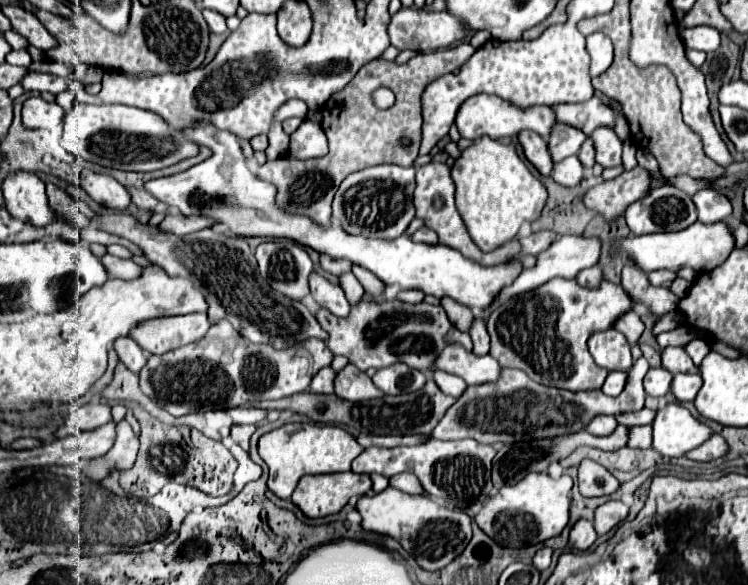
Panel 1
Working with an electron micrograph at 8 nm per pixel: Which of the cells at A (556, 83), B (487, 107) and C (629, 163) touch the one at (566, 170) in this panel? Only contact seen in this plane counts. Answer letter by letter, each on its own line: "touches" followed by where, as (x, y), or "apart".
A: apart
B: apart
C: apart

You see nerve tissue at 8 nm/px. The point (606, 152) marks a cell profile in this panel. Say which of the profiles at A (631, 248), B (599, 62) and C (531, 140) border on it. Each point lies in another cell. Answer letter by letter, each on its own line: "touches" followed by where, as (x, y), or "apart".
A: apart
B: apart
C: apart

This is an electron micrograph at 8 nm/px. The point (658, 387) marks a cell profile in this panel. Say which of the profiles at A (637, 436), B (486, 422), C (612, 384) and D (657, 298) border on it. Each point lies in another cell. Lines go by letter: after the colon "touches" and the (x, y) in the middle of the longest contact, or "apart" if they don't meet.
A: apart
B: touches (642, 381)
C: apart
D: apart

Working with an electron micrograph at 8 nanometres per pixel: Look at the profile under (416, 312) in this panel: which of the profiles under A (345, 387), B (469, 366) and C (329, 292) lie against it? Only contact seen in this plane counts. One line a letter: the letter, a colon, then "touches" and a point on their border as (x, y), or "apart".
A: touches (357, 367)
B: touches (444, 347)
C: touches (337, 315)

